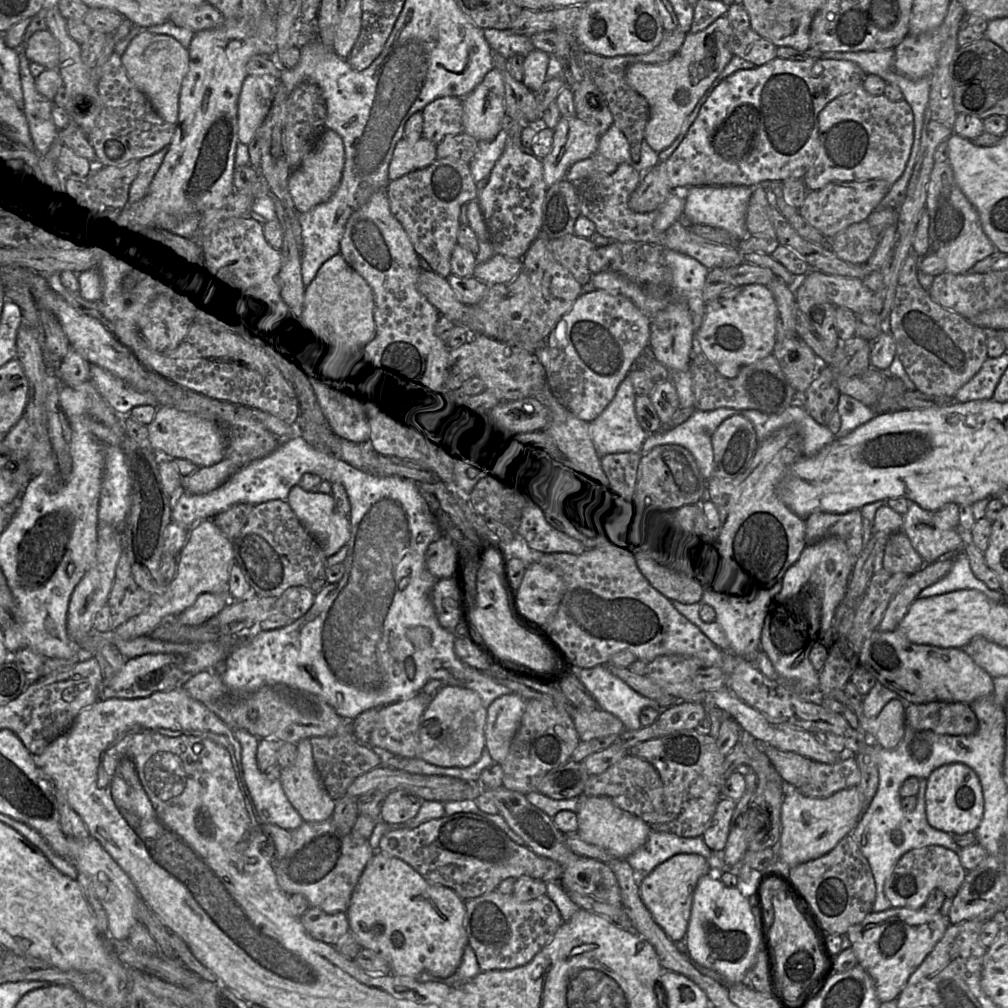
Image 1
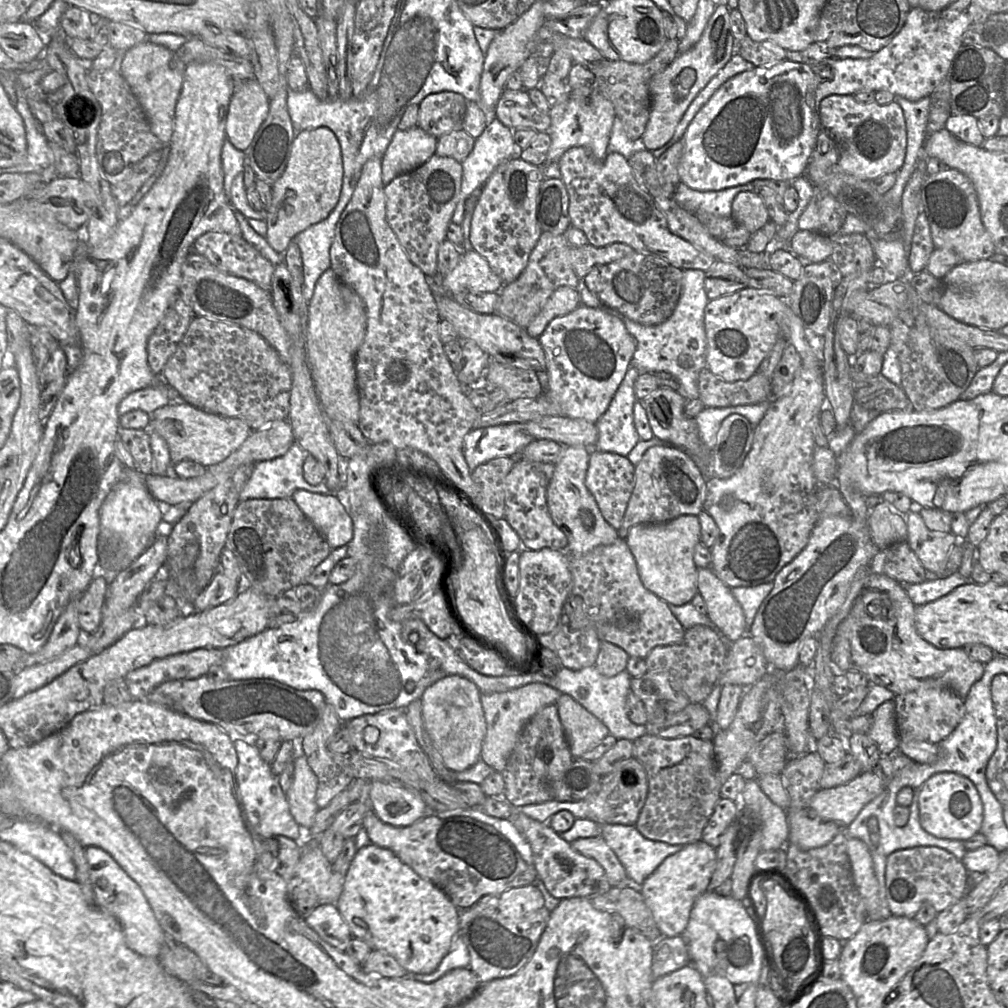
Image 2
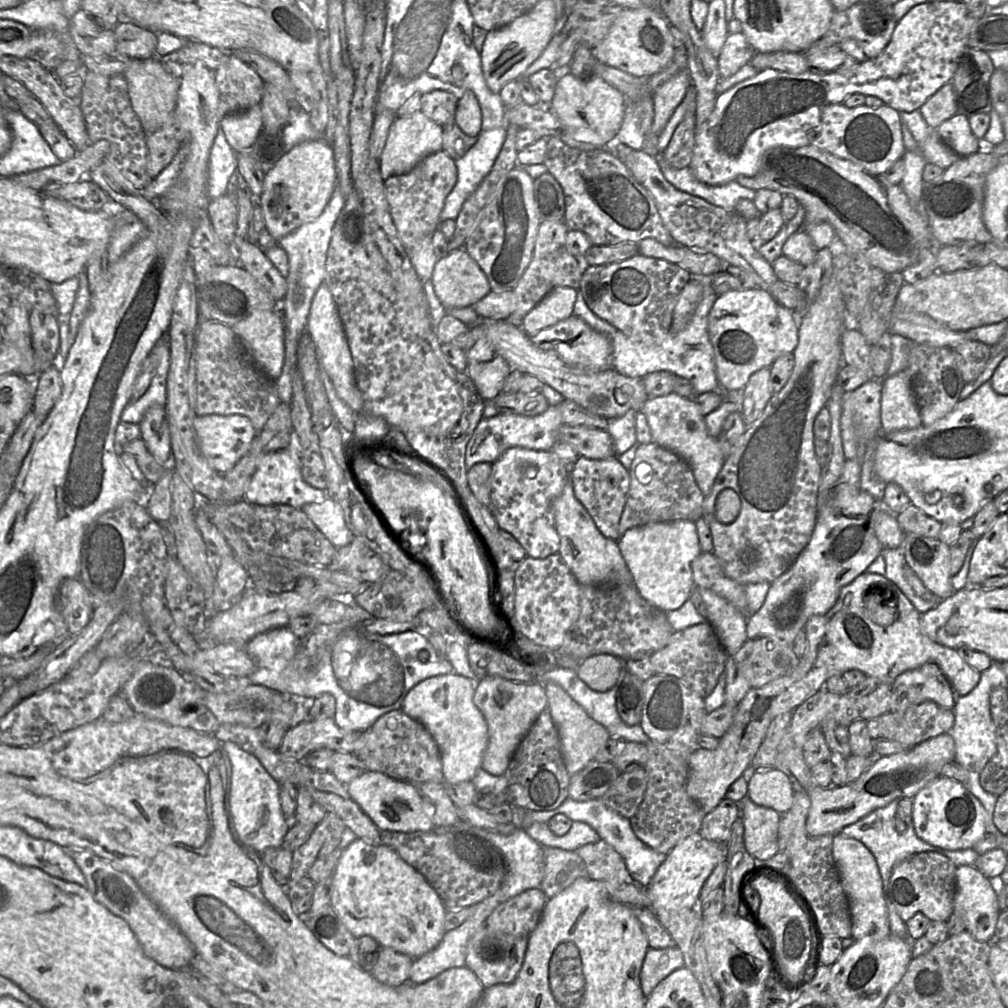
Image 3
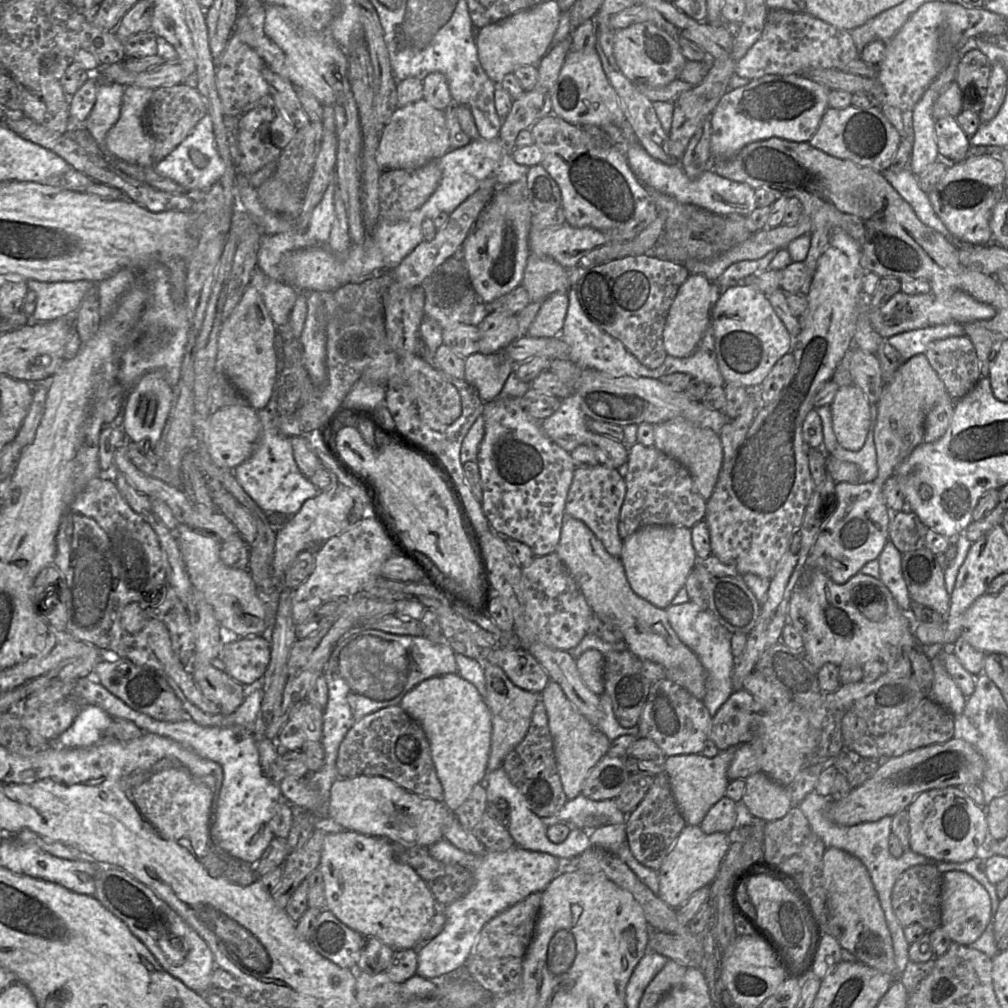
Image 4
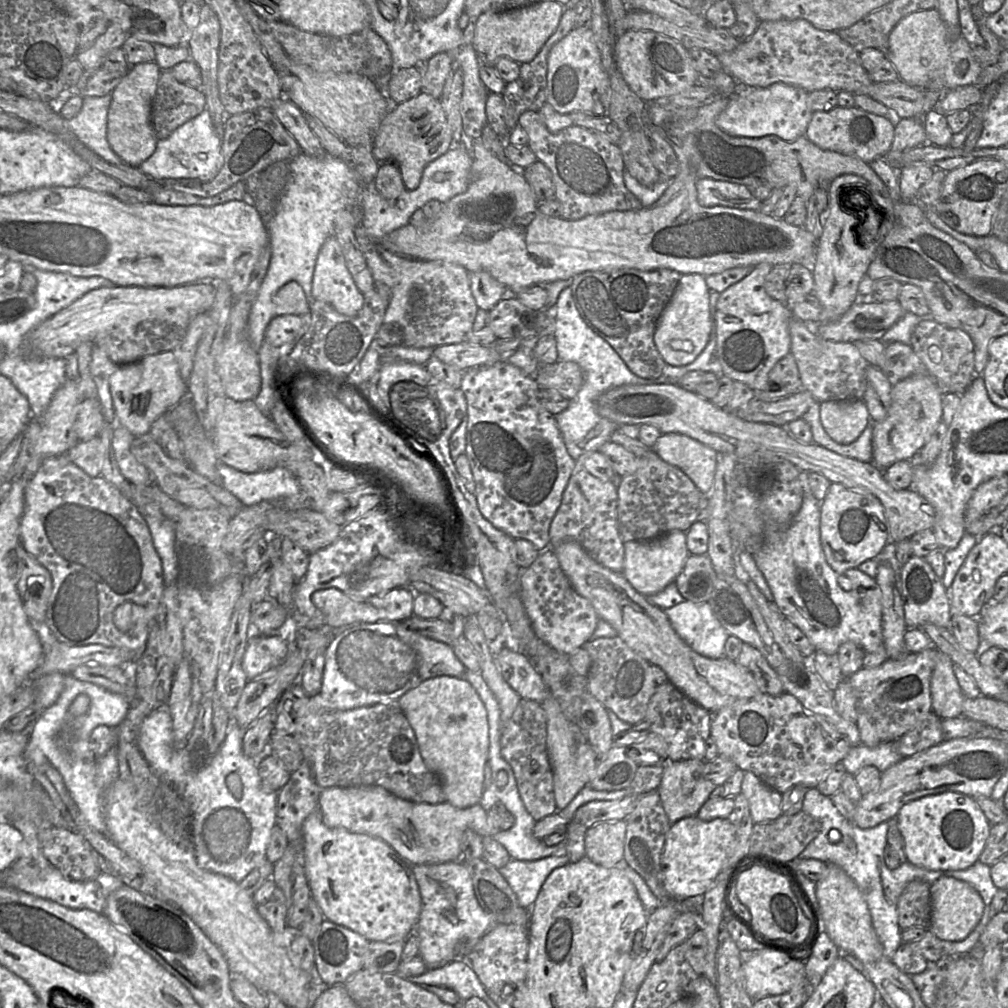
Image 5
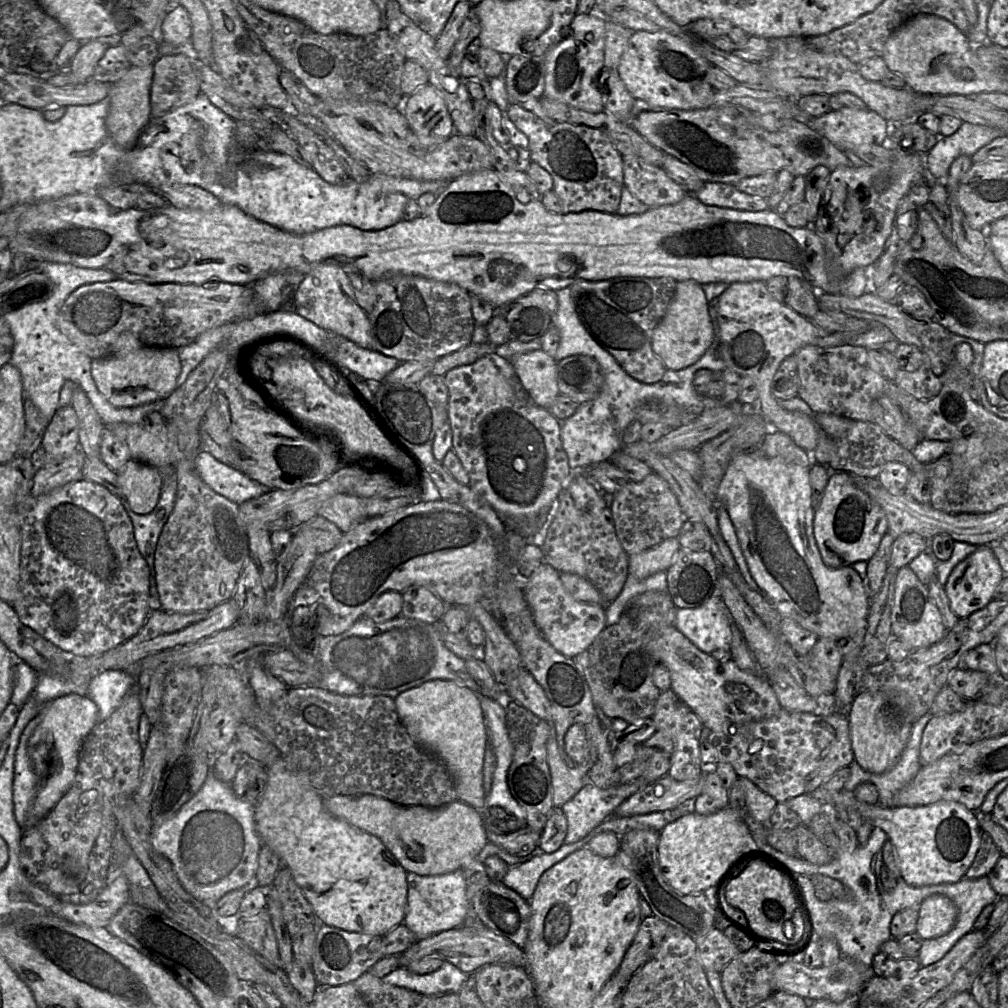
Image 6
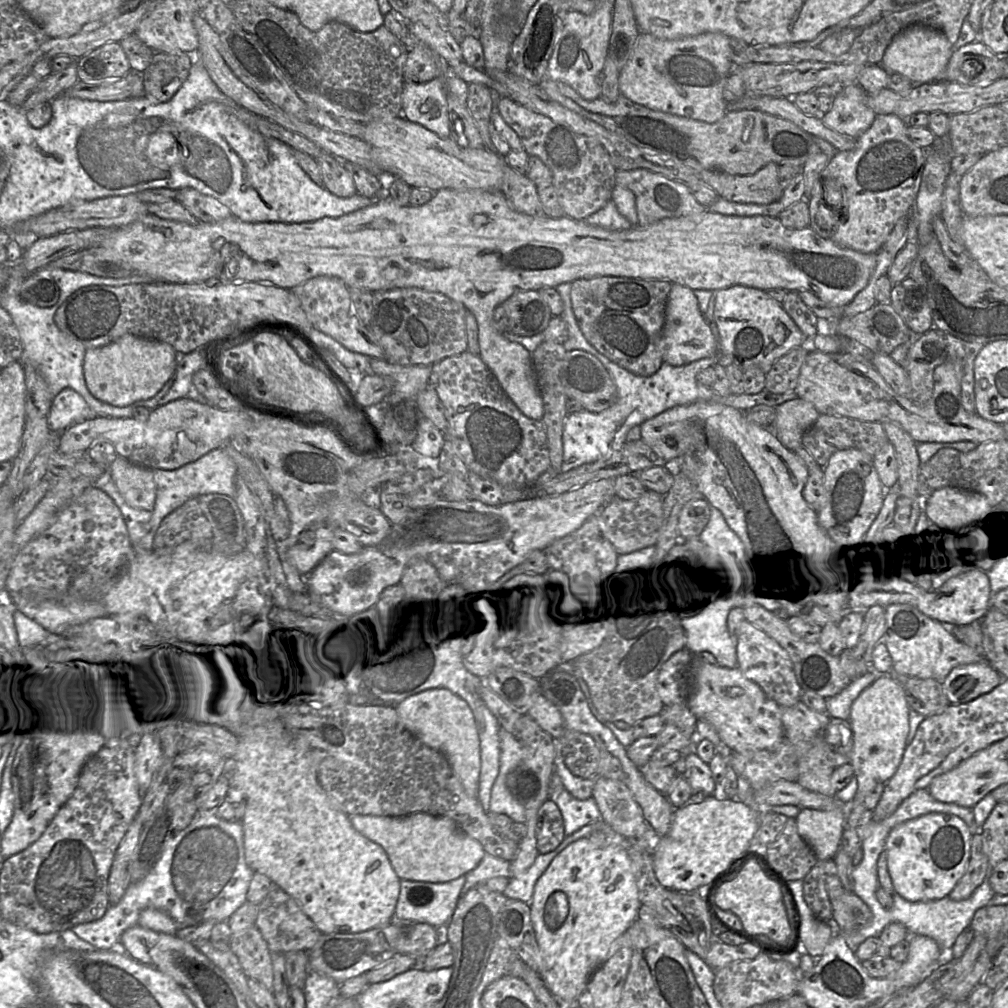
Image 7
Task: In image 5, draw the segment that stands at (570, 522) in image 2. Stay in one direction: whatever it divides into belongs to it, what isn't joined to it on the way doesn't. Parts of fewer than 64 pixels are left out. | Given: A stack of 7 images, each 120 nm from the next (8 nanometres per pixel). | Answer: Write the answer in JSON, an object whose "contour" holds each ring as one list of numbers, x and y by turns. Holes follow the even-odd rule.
{"contour":[[578,542,561,543,554,553,573,589,591,603,599,619,608,622,617,636,640,657,662,668,669,682,686,697,715,714,736,700,761,693,752,673,737,661,725,657,711,659,695,652,679,637,662,608,638,593,622,573,612,572,597,563]]}

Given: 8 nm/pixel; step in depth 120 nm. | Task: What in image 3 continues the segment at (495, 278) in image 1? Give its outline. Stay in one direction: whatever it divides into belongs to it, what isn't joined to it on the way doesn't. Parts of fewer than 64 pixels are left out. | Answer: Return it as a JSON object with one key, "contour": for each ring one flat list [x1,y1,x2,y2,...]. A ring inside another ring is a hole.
{"contour":[[464,247,440,259,430,281,445,309,470,307,491,292,486,275]]}

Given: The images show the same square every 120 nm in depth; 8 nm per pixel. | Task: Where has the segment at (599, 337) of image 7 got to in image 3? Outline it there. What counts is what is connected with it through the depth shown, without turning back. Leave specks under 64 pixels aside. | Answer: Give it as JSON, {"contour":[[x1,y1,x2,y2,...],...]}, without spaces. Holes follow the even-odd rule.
{"contour":[[637,253,621,262,586,266,579,291,589,309,628,338,647,345,660,344,670,330,679,295,691,279,681,266]]}

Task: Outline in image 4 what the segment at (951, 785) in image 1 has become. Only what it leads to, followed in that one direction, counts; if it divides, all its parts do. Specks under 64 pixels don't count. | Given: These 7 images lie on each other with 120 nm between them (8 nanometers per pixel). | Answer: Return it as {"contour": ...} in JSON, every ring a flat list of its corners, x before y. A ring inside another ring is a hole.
{"contour":[[956,786,926,790,908,805,909,848,935,861,964,862,982,852,989,840,986,810]]}

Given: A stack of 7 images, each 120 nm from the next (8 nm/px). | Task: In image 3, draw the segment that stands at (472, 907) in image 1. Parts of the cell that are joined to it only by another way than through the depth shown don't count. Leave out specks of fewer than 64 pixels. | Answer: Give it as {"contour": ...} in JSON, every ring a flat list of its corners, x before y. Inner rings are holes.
{"contour":[[481,927,468,943,465,966,476,974,485,989,512,983,522,968,528,941,529,936,505,934]]}

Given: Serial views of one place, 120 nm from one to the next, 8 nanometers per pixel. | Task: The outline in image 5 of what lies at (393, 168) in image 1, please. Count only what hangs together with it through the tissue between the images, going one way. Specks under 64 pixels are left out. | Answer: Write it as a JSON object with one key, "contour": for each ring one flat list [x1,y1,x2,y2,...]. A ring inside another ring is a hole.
{"contour":[[421,91,418,95,400,103,393,104,383,119,373,142,373,155,379,163,393,162,399,168,405,187,416,189,421,181,425,167,436,158,444,155,453,146,450,126,440,100]]}

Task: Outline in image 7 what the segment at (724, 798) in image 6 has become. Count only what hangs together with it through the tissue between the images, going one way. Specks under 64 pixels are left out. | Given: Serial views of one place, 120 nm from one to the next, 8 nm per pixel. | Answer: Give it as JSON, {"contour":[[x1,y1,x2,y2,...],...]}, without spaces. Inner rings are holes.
{"contour":[[684,752,681,759,673,766,677,768,677,774,683,774,686,777,693,794,709,797,717,791,718,783,713,778,708,764,694,752]]}

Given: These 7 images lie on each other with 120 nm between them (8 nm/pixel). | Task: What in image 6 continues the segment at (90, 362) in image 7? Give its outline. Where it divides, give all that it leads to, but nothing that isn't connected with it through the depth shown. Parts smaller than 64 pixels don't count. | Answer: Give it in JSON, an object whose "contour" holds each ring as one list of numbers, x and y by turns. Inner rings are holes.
{"contour":[[124,332,117,342,117,353,92,360,91,374,99,393,114,407,131,408,167,399,177,387,181,363,176,348,143,345,131,332]]}

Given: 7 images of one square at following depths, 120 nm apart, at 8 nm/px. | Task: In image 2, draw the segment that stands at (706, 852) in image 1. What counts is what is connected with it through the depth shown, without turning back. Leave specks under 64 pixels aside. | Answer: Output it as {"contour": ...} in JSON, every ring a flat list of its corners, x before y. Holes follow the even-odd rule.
{"contour":[[602,824,600,831,625,868,629,883,637,887,642,885,665,858,684,846,650,840,635,825]]}

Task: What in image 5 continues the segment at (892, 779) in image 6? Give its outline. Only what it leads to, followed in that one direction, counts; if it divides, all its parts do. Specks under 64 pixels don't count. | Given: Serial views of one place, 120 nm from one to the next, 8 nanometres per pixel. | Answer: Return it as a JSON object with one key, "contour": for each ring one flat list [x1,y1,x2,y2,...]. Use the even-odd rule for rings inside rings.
{"contour":[[896,740,881,742,874,747,859,744,850,749,841,765,853,776,864,766,874,766,881,773,902,759,895,750,895,744]]}

